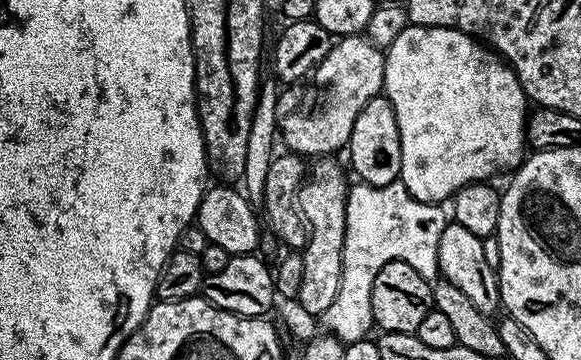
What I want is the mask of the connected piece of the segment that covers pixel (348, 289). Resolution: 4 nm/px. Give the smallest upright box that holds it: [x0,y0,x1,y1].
[324,180,443,343]

